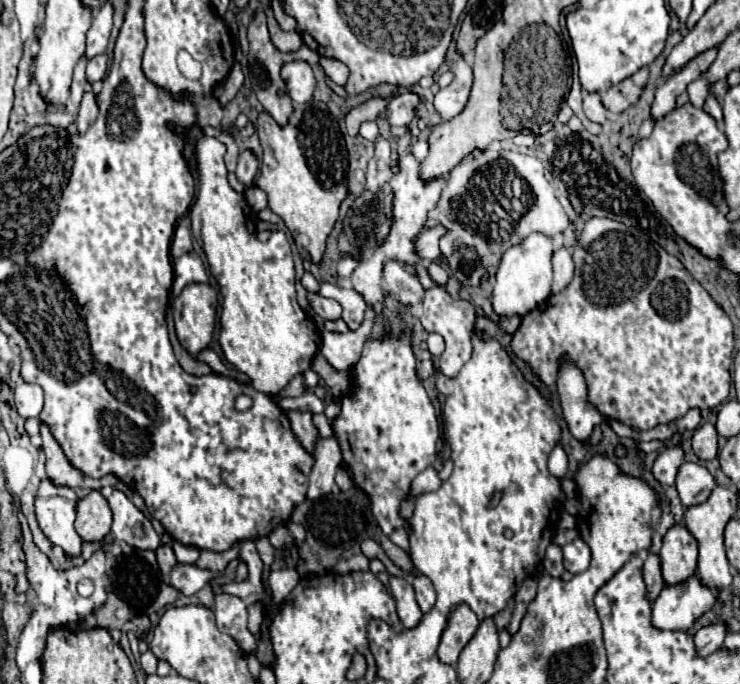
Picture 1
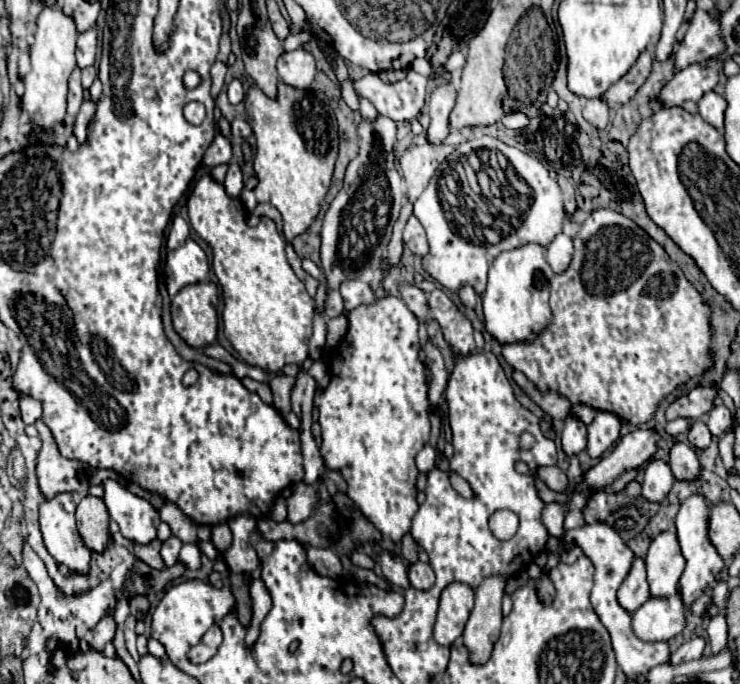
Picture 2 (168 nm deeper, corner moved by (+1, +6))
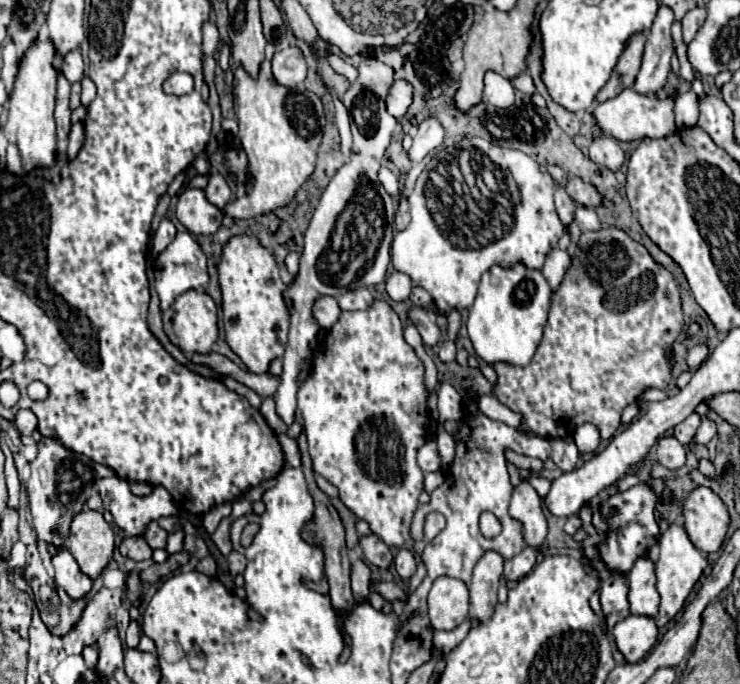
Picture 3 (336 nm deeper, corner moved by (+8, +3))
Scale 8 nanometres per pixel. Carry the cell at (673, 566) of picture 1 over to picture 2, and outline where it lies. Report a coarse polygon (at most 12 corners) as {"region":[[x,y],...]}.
{"region":[[661,532],[647,556],[653,598],[679,592],[685,568],[677,536]]}

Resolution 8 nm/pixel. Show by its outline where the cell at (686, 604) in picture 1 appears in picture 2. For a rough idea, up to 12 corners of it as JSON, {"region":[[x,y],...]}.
{"region":[[681,594],[649,598],[631,626],[643,642],[667,642],[685,628]]}

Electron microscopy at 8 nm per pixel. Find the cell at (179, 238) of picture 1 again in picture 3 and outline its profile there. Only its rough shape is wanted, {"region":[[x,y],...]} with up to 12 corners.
{"region":[[162,219],[154,233],[152,251],[160,253],[174,241],[176,227]]}

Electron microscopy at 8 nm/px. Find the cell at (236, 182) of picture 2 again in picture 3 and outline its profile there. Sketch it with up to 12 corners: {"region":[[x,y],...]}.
{"region":[[220,173],[208,175],[206,197],[224,209],[230,201],[230,187]]}

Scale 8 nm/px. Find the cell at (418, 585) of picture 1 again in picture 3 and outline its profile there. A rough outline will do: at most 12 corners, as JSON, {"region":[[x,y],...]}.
{"region":[[400,549],[394,559],[398,575],[408,581],[416,573],[416,557]]}

